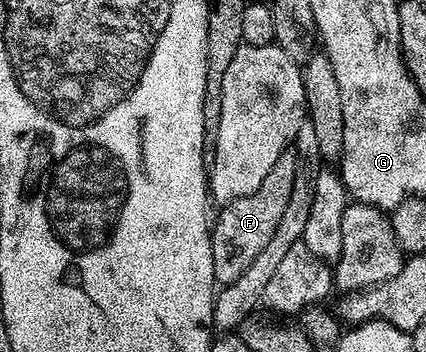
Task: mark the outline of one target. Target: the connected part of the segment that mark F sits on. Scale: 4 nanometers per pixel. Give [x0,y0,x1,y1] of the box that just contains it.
[211,150,296,285]

